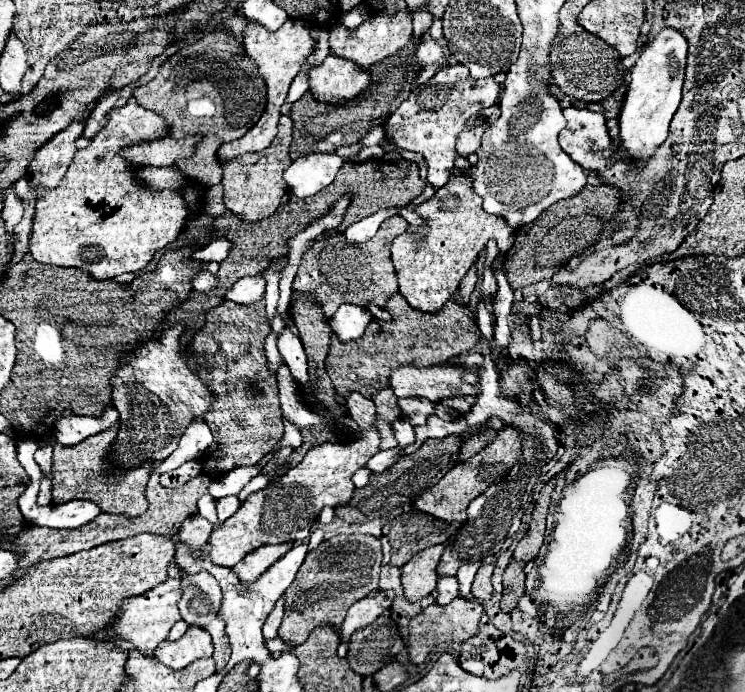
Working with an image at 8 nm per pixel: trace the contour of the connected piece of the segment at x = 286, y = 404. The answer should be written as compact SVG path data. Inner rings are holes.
M287 364L277 370L277 386L279 386L279 402L281 402L281 412L283 418L289 420L295 428L305 428L305 426L327 426L329 422L325 416L317 416L313 410L309 410L299 392L297 386L289 374Z

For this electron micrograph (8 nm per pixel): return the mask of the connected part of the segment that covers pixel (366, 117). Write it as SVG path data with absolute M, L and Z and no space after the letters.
M413 36L413 40L399 50L397 54L385 58L383 62L369 66L371 74L371 86L357 98L343 102L343 104L331 104L331 102L319 102L311 92L305 92L291 108L291 120L293 120L293 144L291 144L291 160L297 160L303 154L331 154L341 146L351 146L359 142L371 128L381 126L387 122L387 118L397 110L397 106L409 98L409 94L417 88L417 76L421 72L421 66L413 62L413 50L417 50L419 38Z

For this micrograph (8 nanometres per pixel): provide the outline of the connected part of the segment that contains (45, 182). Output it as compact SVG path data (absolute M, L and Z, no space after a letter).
M75 120L67 130L53 136L43 148L35 152L31 162L31 186L33 188L47 188L53 190L65 176L73 154L77 152L75 140L83 134L85 122Z

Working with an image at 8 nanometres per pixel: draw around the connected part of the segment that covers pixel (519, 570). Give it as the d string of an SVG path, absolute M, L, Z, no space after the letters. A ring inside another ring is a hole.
M511 560L511 564L503 572L503 600L501 600L501 610L503 612L513 612L517 606L519 598L525 594L525 564Z

